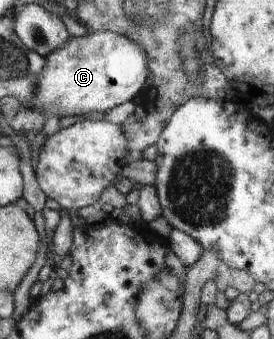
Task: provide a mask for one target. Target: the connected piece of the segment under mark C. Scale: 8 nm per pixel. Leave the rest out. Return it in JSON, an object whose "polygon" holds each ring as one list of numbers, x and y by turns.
{"polygon":[[89,30,86,36,69,37,66,46,50,52,46,56,47,64,39,78,39,86,27,110,40,113,48,120,50,116,61,116,64,123,82,118,88,112,108,112,140,92,148,78,150,60,146,60,147,51,131,37,110,30,106,32]]}

